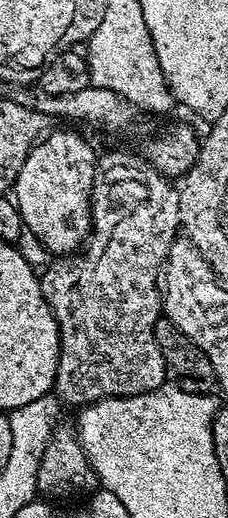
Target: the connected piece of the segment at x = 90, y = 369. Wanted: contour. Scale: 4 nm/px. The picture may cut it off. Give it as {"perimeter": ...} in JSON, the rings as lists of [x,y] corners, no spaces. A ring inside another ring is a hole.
{"perimeter":[[[111,150],[108,154],[100,153],[95,167],[95,187],[91,189],[91,232],[82,252],[70,256],[59,256],[47,271],[42,271],[39,283],[43,298],[49,304],[53,316],[59,325],[59,363],[55,373],[54,393],[60,403],[82,408],[102,398],[128,398],[145,392],[153,392],[168,381],[169,375],[165,356],[155,339],[155,325],[163,314],[163,296],[161,293],[161,271],[166,263],[171,244],[180,233],[179,192],[178,189],[157,168],[153,168],[146,157],[126,154],[123,150]]]}

